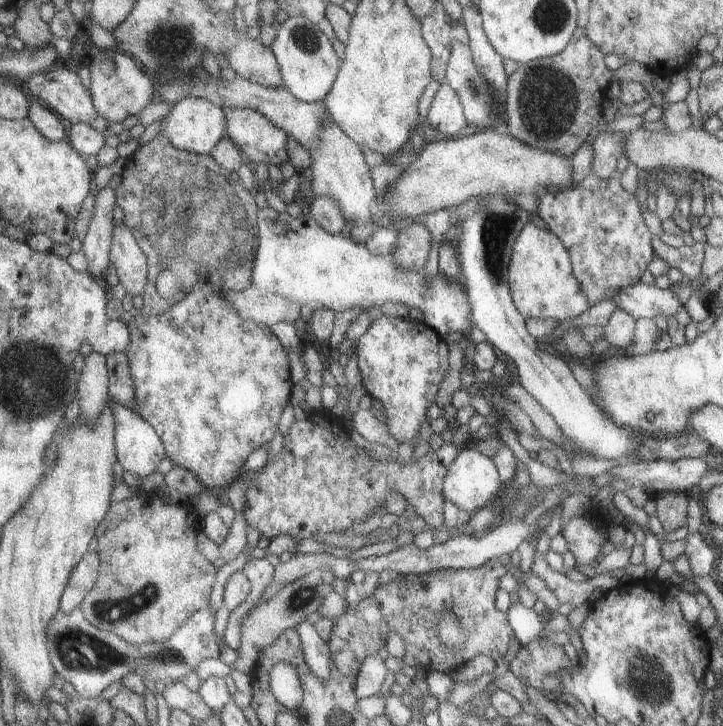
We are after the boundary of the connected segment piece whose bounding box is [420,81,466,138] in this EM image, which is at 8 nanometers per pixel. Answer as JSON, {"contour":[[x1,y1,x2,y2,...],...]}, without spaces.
{"contour":[[445,81,435,92,427,116,420,125,436,130,442,138,453,138,466,126,459,100]]}

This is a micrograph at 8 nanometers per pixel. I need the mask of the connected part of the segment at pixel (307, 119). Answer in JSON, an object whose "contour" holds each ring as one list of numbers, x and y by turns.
{"contour":[[214,74,207,76,205,80,189,75,190,78,175,78,165,84,155,82,154,92,159,94,162,103,167,102,171,105,185,98,202,97,225,109,248,107,259,112,273,124,273,127,283,130,285,135,292,137,308,151,311,158,309,170,314,197,331,198,344,222,351,228,373,222,370,207,378,195,370,178,370,170,364,162,361,149,347,135,343,135,337,126,326,120,322,100,313,103,302,102,295,99,283,86,267,89,238,76,234,80,225,80]]}

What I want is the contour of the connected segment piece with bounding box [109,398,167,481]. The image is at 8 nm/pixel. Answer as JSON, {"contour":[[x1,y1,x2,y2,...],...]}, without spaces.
{"contour":[[113,398,109,404,116,421,116,456,120,469,127,471,138,481,154,474,158,462,167,458,166,448,159,434,147,420,138,416,132,408,125,407]]}

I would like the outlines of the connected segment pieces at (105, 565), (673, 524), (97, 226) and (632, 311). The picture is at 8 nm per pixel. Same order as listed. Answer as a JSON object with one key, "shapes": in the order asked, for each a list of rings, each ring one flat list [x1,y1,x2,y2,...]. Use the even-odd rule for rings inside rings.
{"shapes":[[[139,491,137,496,120,502,113,502,106,518,96,530,94,546,101,558,100,574,94,590,90,590,87,599,78,608,86,616,86,620,96,628,119,636,124,642,134,646,161,643,171,639,180,629,190,621,200,609,210,605,212,591,216,584,218,569,211,563,211,558,203,554,203,546,199,546,199,532,203,530,201,517,196,515,193,506,186,501,170,502,158,493,144,493]],[[668,491,655,502,655,518,659,521,661,533,669,533,681,527,686,520,688,493]],[[97,190,95,215,90,223,87,237,82,242,82,252,88,261,88,274,93,278,101,276,112,264,110,253,115,229,113,210,118,205,116,190]],[[641,282,622,289,611,300,615,302,616,309,623,310,634,320,642,317,654,319,657,316,674,316,683,308,670,287,660,290,655,285,648,286]]]}

